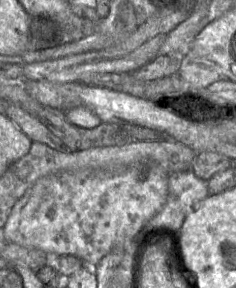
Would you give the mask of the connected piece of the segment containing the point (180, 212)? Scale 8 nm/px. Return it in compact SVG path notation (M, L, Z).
M191 170L180 171L170 174L169 184L168 184L168 197L163 208L147 223L147 226L141 231L143 232L145 229L158 227L158 226L166 226L171 229L180 230L182 227L186 216L189 214L193 206L205 199L209 196L208 190L208 181L204 181L198 178L194 172Z

